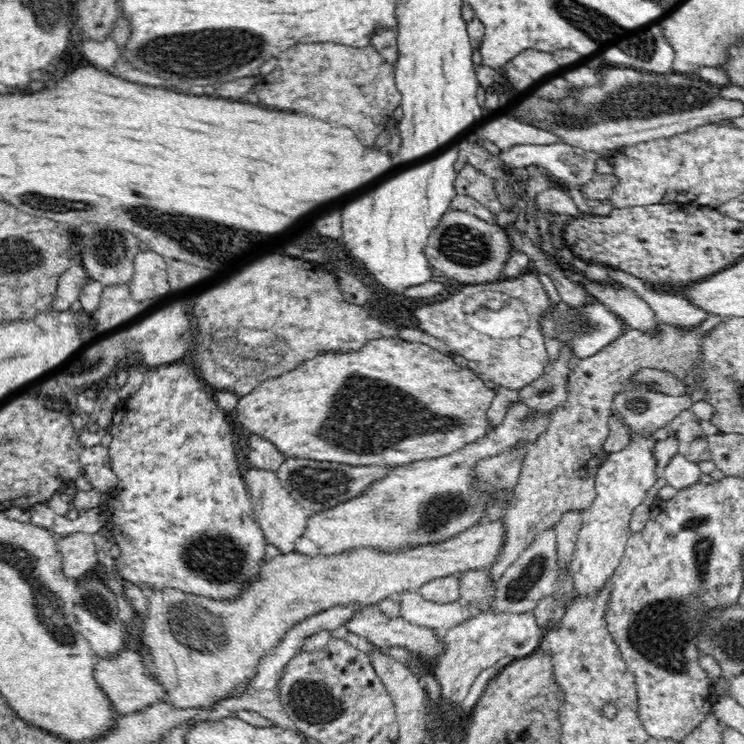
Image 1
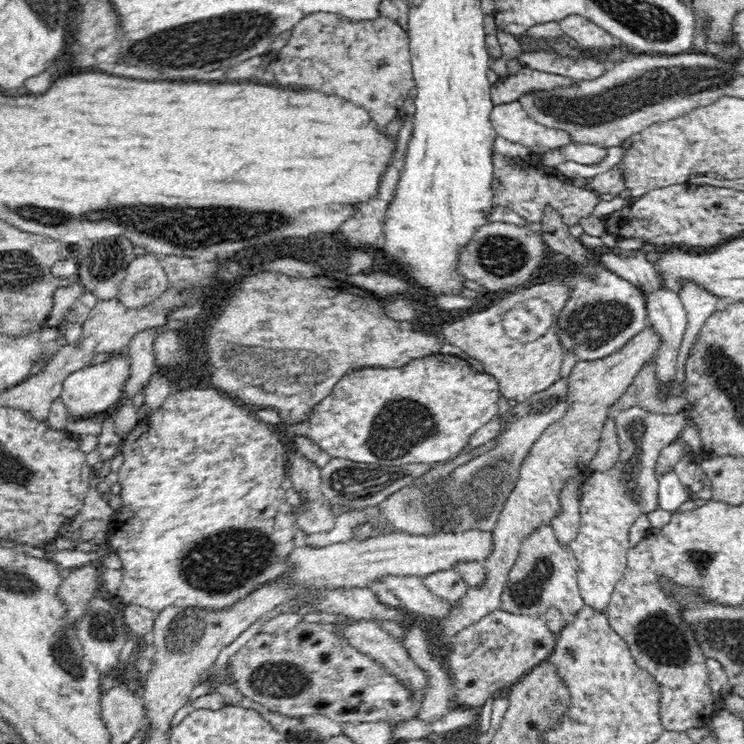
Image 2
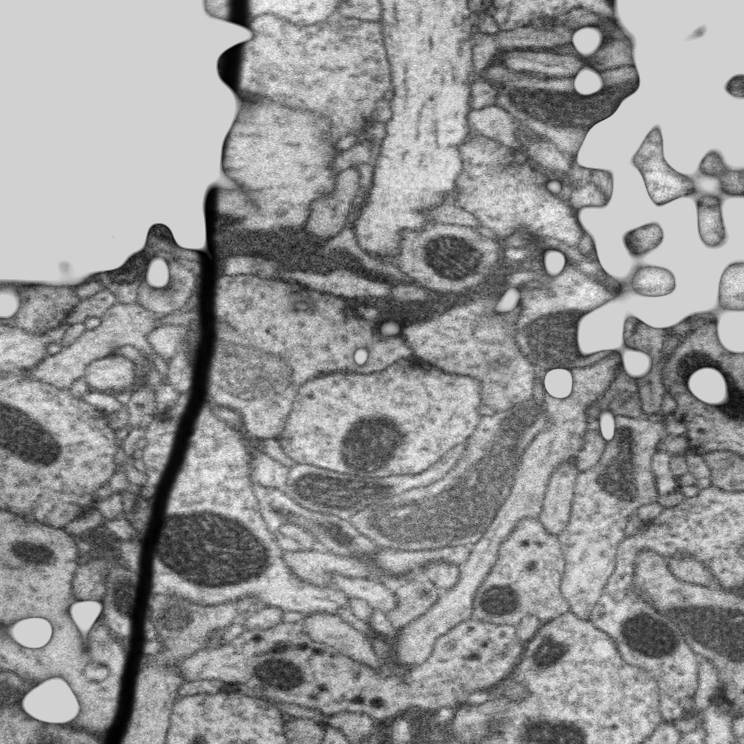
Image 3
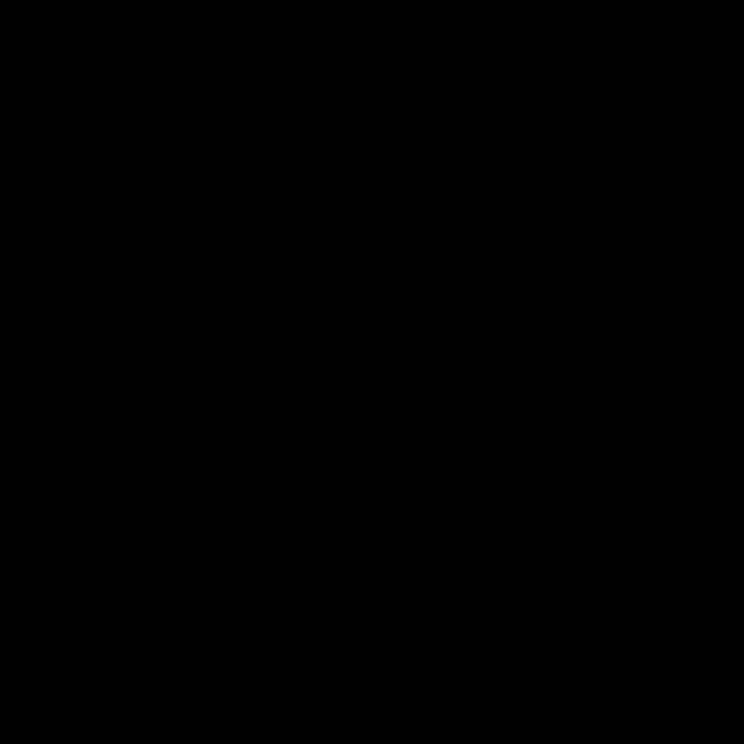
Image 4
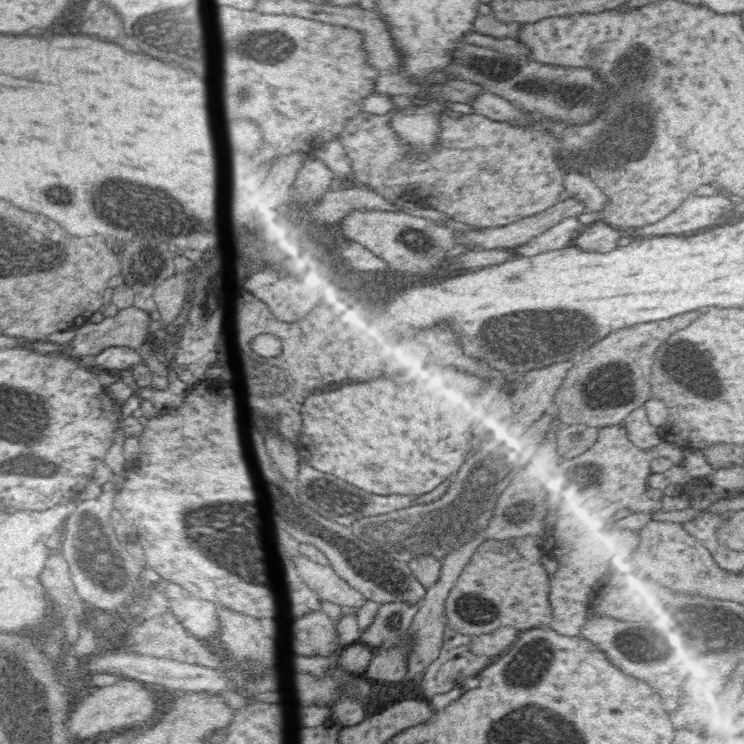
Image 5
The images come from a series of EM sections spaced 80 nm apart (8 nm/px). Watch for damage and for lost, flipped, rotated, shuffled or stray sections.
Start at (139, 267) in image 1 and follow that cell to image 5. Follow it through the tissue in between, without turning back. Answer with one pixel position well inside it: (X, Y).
(170, 298)

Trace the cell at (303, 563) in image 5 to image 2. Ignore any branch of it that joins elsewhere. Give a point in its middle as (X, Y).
(412, 594)

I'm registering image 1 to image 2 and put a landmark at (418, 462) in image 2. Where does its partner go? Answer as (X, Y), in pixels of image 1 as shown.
(406, 456)

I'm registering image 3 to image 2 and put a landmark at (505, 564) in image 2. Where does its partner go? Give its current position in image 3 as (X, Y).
(487, 573)

